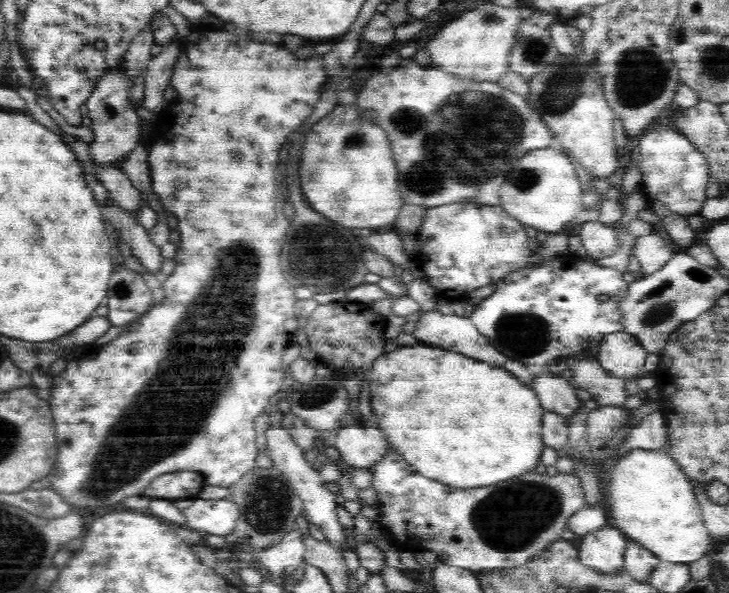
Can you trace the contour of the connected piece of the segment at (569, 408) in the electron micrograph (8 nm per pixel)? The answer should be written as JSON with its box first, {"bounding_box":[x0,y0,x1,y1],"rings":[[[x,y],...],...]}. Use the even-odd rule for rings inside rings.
{"bounding_box":[530,373,584,419],"rings":[[[540,373],[530,385],[538,395],[542,406],[566,419],[583,406],[584,395],[565,376]]]}

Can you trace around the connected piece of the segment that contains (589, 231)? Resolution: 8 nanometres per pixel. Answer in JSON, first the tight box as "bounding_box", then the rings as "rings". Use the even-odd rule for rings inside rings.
{"bounding_box":[577,220,619,260],"rings":[[[598,220],[585,222],[578,231],[577,236],[593,260],[614,254],[619,246],[615,227]]]}

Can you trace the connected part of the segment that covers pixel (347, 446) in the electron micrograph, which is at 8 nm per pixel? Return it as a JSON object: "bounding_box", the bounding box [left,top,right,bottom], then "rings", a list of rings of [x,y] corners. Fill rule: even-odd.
{"bounding_box":[333,424,390,469],"rings":[[[352,424],[335,434],[333,455],[345,467],[370,469],[390,450],[388,444],[382,430],[374,426]]]}

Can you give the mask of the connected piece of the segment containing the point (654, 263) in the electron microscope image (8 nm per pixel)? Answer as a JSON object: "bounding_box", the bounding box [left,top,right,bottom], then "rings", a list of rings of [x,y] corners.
{"bounding_box":[633,230,673,275],"rings":[[[656,230],[652,234],[636,237],[633,255],[640,262],[640,275],[649,275],[659,271],[672,258],[673,253],[661,232]]]}

